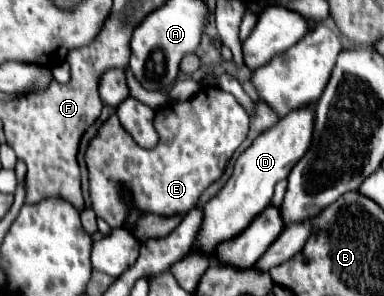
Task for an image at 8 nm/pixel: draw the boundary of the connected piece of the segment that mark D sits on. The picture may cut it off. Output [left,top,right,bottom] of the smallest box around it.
[194,105,314,255]

